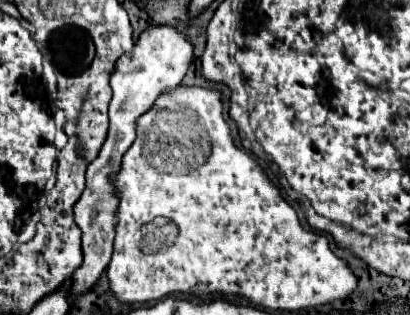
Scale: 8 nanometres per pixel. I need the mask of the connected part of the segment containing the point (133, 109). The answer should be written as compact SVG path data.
M147 26L145 32L141 32L139 40L135 42L133 50L123 54L115 62L115 70L111 74L111 88L113 88L113 100L109 104L109 134L99 150L99 156L87 166L87 186L81 194L81 198L75 202L75 224L81 230L83 240L83 264L75 272L75 296L79 292L87 292L95 280L105 272L105 268L111 262L113 256L113 236L115 236L115 208L117 198L113 196L113 186L109 182L109 174L119 170L123 152L133 144L135 140L135 120L145 114L157 96L165 92L167 88L173 88L181 84L187 70L195 62L193 44L187 38L185 32L179 32L173 26Z

